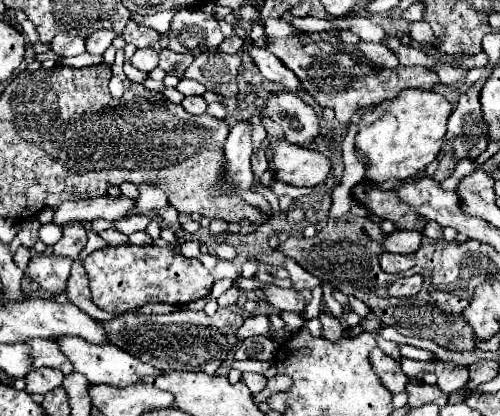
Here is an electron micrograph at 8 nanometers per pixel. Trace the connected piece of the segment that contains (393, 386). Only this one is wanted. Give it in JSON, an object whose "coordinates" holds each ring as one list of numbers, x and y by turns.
{"coordinates":[[378,347,370,351,370,363,372,363,372,369,374,373,378,375,378,379,382,381,382,385,392,393,402,393,406,383,408,383,408,377,402,373,400,369,400,363,392,357,388,357,384,351,380,351]]}

